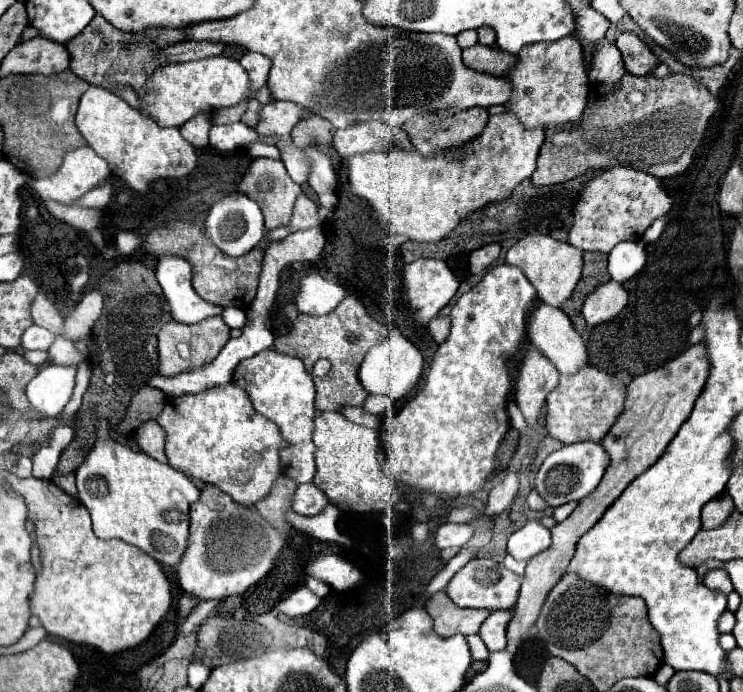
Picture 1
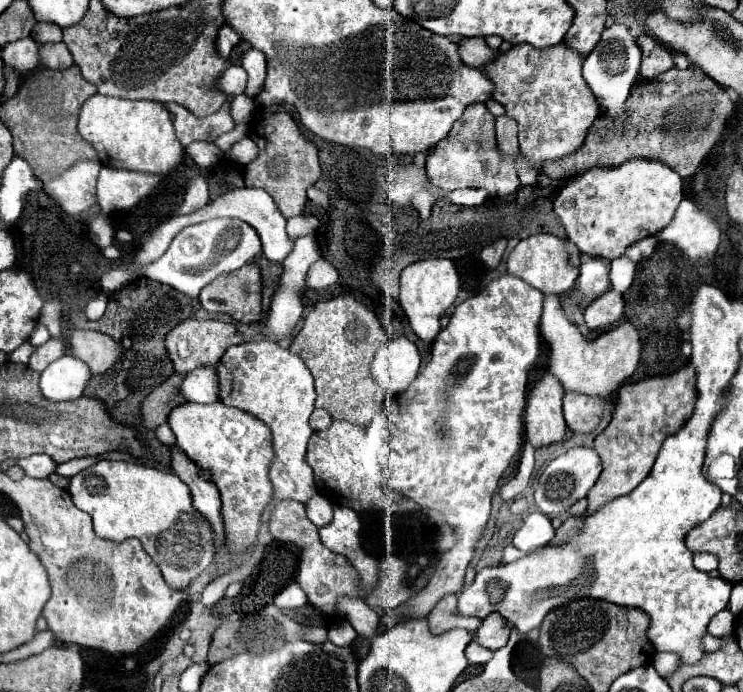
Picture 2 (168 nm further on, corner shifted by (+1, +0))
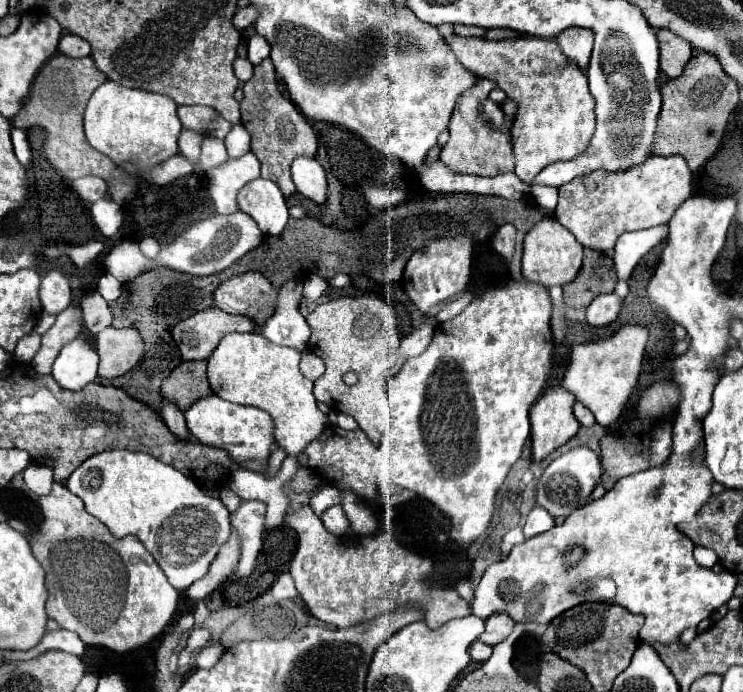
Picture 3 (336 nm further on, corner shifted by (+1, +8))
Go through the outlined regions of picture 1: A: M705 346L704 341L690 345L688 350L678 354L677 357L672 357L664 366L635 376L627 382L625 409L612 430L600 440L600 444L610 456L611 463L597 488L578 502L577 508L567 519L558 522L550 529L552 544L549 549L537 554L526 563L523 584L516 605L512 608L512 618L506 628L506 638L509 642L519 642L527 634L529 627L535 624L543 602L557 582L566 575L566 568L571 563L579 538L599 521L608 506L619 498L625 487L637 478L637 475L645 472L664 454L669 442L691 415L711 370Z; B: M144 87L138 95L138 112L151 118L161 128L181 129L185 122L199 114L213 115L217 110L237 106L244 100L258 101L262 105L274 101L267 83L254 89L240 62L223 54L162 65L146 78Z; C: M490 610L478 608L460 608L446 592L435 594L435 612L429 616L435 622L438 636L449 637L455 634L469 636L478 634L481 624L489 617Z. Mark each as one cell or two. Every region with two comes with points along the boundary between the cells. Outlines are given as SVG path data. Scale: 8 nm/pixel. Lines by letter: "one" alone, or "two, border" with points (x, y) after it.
A: one
B: one
C: one

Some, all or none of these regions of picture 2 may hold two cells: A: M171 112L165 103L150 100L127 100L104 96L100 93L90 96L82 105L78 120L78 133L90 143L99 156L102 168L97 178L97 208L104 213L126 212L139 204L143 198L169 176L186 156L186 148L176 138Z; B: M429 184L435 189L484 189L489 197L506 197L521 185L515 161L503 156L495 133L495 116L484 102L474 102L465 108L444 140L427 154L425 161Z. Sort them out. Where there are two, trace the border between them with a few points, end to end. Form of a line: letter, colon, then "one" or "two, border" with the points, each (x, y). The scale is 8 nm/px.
A: two, border (102, 165), (144, 171), (146, 173), (151, 172), (165, 176)
B: one

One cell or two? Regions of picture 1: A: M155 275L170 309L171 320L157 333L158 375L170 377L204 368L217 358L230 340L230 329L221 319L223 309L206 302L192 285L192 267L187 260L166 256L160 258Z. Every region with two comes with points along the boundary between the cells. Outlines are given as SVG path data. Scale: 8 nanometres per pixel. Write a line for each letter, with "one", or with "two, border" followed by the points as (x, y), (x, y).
A: two, border (219, 315), (210, 315), (201, 321), (191, 324), (171, 319)

